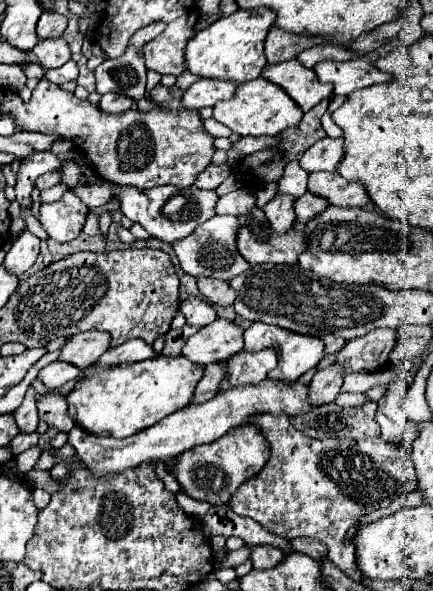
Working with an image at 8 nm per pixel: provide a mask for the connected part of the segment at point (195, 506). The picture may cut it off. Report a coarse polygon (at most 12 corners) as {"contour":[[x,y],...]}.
{"contour":[[176,494],[178,506],[188,516],[204,518],[208,502],[192,500],[188,494]]}

